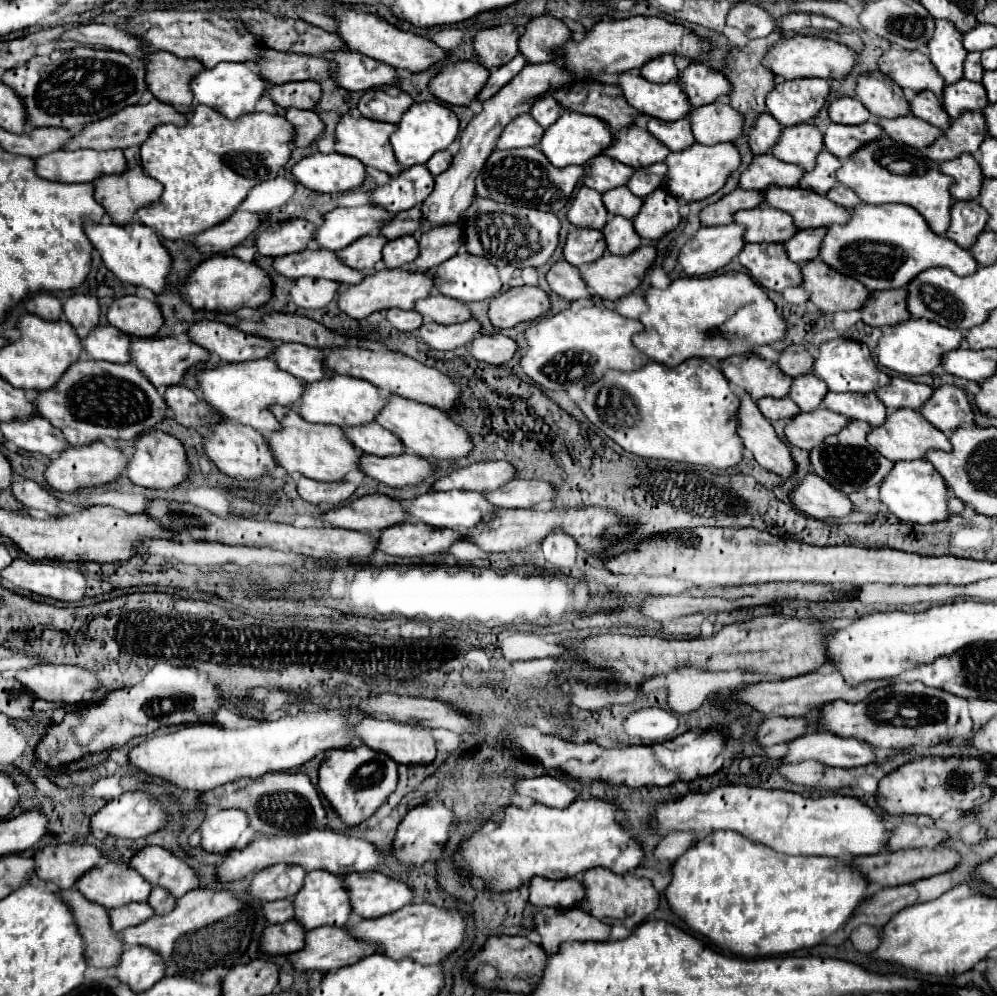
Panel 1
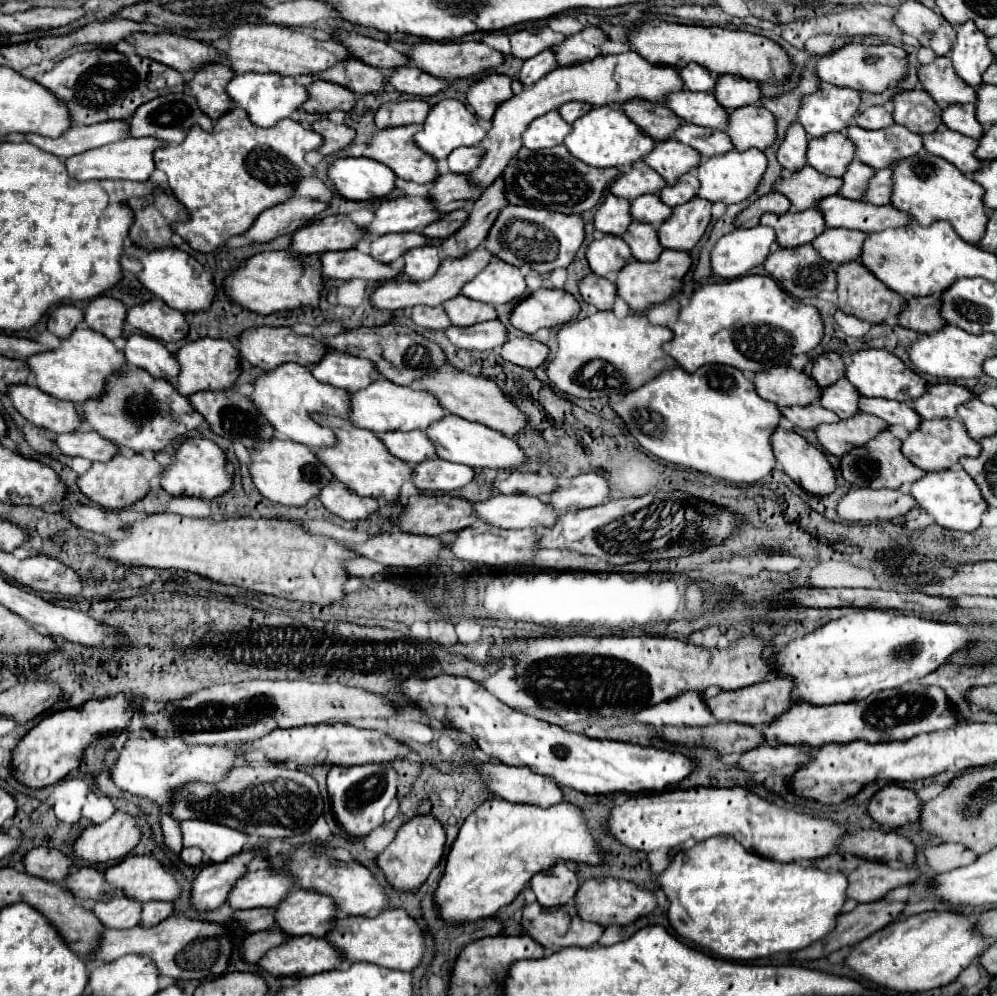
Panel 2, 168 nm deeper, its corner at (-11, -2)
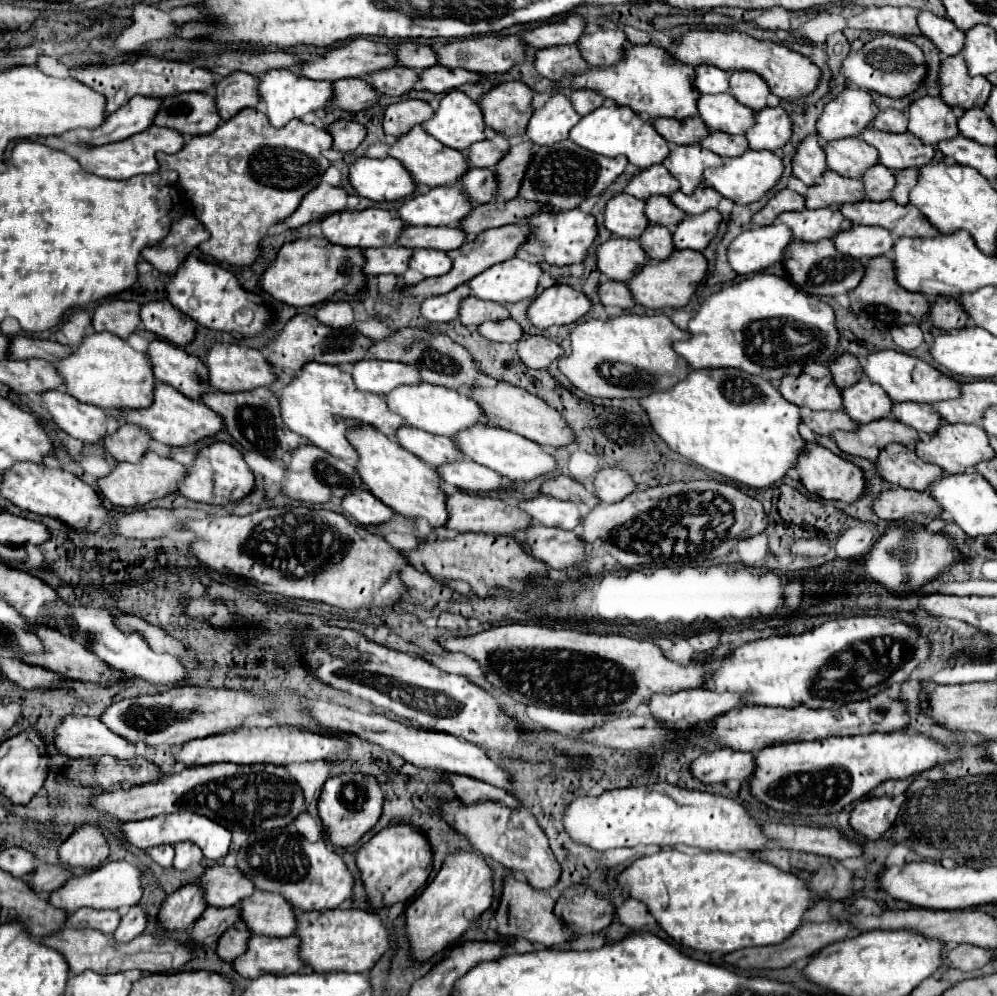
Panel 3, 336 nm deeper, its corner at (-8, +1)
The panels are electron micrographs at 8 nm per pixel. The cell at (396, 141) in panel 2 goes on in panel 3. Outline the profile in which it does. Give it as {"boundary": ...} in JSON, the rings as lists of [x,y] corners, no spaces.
{"boundary":[[[414,126],[408,134],[400,136],[400,140],[390,148],[390,156],[400,160],[404,164],[404,168],[410,170],[412,178],[418,184],[426,184],[430,188],[448,186],[452,182],[458,182],[460,176],[464,172],[468,172],[468,168],[470,168],[468,166],[468,158],[462,152],[446,148],[444,144],[438,144],[438,140],[434,140],[434,136],[424,132],[422,126]]]}

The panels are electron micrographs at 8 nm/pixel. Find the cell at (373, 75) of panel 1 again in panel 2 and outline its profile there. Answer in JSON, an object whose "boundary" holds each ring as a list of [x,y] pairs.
{"boundary":[[[403,65],[403,67],[393,69],[393,73],[387,77],[387,83],[395,91],[409,93],[409,95],[423,95],[423,97],[435,95],[447,87],[445,81],[421,71],[415,65]]]}

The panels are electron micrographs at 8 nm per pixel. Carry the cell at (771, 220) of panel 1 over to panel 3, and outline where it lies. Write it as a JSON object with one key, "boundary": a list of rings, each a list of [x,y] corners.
{"boundary":[[[834,208],[784,212],[782,216],[778,216],[778,222],[786,224],[794,232],[794,238],[804,242],[834,238],[836,232],[844,232],[852,228],[852,222],[846,216],[842,216],[840,210]]]}

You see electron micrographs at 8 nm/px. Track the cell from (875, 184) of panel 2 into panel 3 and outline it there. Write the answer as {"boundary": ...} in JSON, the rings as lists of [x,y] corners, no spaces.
{"boundary":[[[908,168],[908,170],[896,172],[896,188],[894,188],[894,192],[892,192],[894,202],[898,202],[898,204],[908,204],[908,194],[910,194],[910,190],[916,186],[918,174],[920,174],[918,168]]]}

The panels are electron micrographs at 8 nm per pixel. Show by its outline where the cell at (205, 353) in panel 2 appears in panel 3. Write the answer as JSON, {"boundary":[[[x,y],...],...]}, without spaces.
{"boundary":[[[214,344],[208,352],[206,360],[208,372],[210,372],[210,386],[222,392],[242,392],[242,390],[254,390],[260,386],[270,386],[276,380],[276,374],[272,370],[272,364],[266,360],[266,356],[260,350],[248,348],[248,346],[236,346],[236,344]]]}

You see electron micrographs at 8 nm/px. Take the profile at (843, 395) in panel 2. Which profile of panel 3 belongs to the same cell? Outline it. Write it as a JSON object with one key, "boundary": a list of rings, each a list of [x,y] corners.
{"boundary":[[[860,380],[858,386],[842,390],[844,410],[858,424],[868,424],[880,418],[886,418],[892,408],[890,396],[874,382]]]}

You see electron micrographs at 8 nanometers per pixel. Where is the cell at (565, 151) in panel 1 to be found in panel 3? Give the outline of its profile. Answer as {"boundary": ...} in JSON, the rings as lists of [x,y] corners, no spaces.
{"boundary":[[[606,102],[600,108],[596,108],[594,112],[590,112],[588,116],[584,116],[576,124],[576,128],[572,128],[570,140],[574,140],[578,146],[582,146],[590,152],[596,152],[596,154],[604,154],[604,156],[624,154],[640,170],[650,168],[658,162],[662,164],[662,160],[670,154],[668,142],[652,128],[652,122],[648,118],[638,116],[638,114],[634,114],[632,108],[618,106],[614,102]]]}

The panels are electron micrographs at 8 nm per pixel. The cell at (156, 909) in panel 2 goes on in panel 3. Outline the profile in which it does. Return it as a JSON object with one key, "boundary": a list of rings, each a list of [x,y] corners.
{"boundary":[[[132,906],[132,908],[128,908],[126,914],[122,916],[120,926],[118,926],[116,932],[114,932],[114,936],[116,936],[114,940],[116,940],[116,942],[130,942],[130,940],[134,940],[136,936],[142,934],[144,926],[146,926],[146,916],[144,916],[144,912],[140,910],[140,906]]]}

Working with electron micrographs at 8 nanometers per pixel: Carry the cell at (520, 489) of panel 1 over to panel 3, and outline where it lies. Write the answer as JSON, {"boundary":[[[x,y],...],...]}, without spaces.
{"boundary":[[[606,468],[596,474],[594,490],[598,498],[606,504],[614,504],[618,500],[624,500],[628,494],[638,490],[638,484],[632,480],[632,476],[620,468]]]}

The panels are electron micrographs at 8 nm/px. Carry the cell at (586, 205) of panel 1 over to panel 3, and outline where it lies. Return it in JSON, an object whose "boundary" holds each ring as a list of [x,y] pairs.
{"boundary":[[[618,194],[606,204],[604,224],[614,236],[640,238],[642,232],[650,226],[644,214],[644,208],[646,208],[646,202],[630,194]]]}

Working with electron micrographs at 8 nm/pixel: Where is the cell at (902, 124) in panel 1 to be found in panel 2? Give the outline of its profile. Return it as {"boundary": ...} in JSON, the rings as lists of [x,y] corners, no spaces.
{"boundary":[[[939,127],[933,133],[921,135],[921,139],[923,139],[923,147],[929,153],[947,159],[949,163],[959,167],[965,175],[973,175],[973,171],[977,171],[977,167],[981,167],[981,161],[973,159],[977,141],[971,137],[965,137],[947,127]]]}

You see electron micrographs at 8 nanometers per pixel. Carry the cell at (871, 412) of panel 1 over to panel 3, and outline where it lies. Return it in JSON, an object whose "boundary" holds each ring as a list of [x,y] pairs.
{"boundary":[[[918,402],[894,404],[890,416],[906,426],[912,426],[920,434],[928,434],[928,436],[934,436],[942,426],[942,416],[930,404],[918,404]]]}

